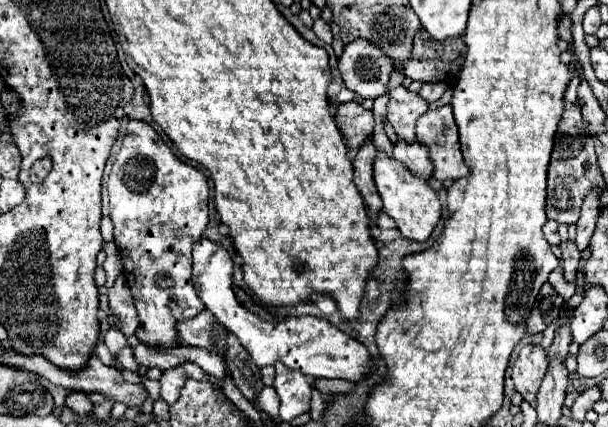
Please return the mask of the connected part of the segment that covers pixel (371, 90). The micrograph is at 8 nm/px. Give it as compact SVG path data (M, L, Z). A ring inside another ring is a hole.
M359 38L345 46L343 56L339 58L339 72L345 88L361 98L377 98L387 92L385 84L389 82L393 66L379 48Z

